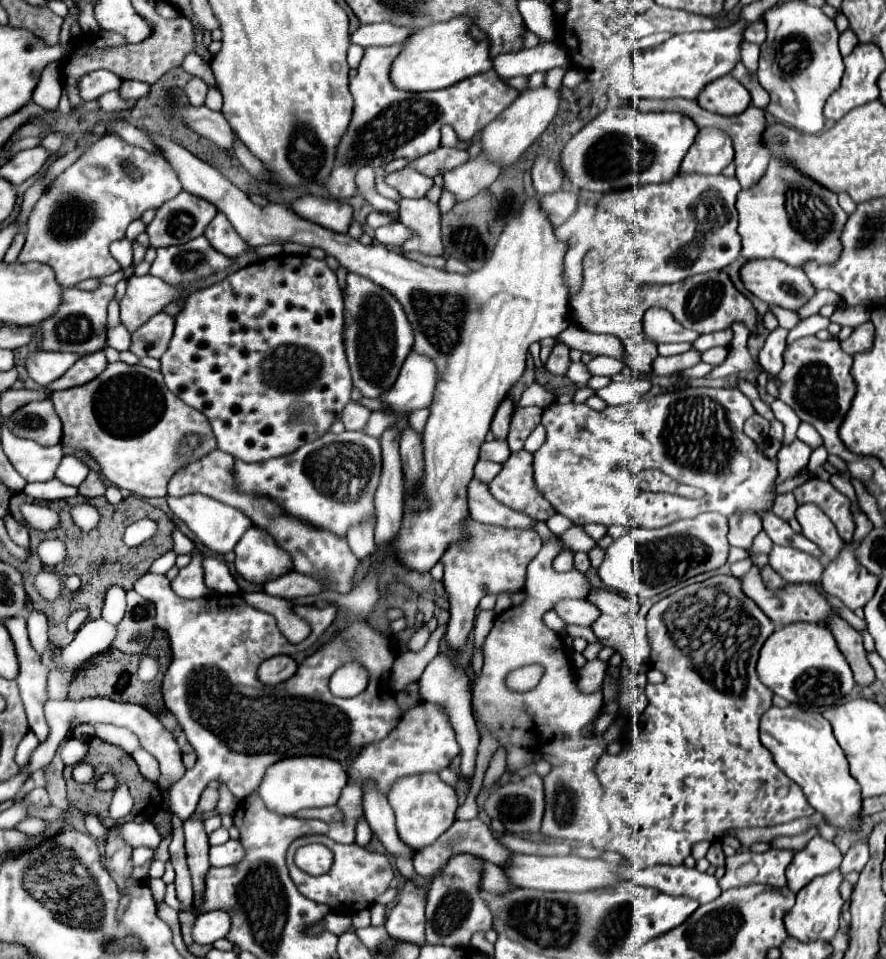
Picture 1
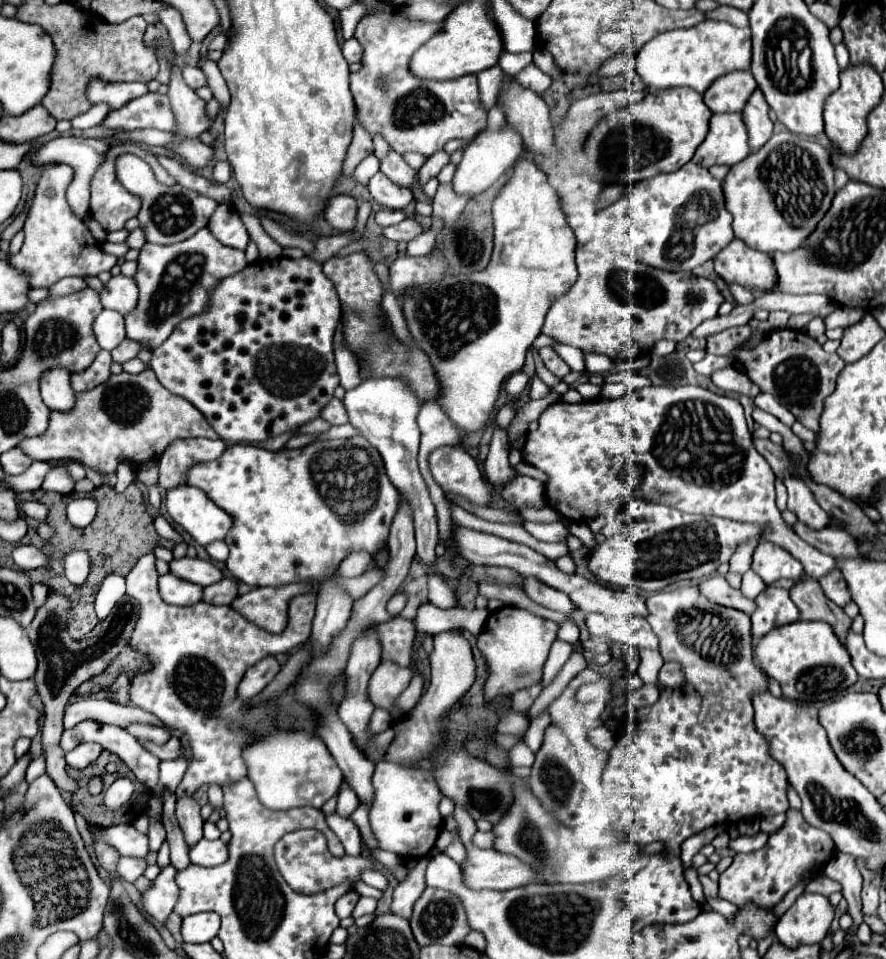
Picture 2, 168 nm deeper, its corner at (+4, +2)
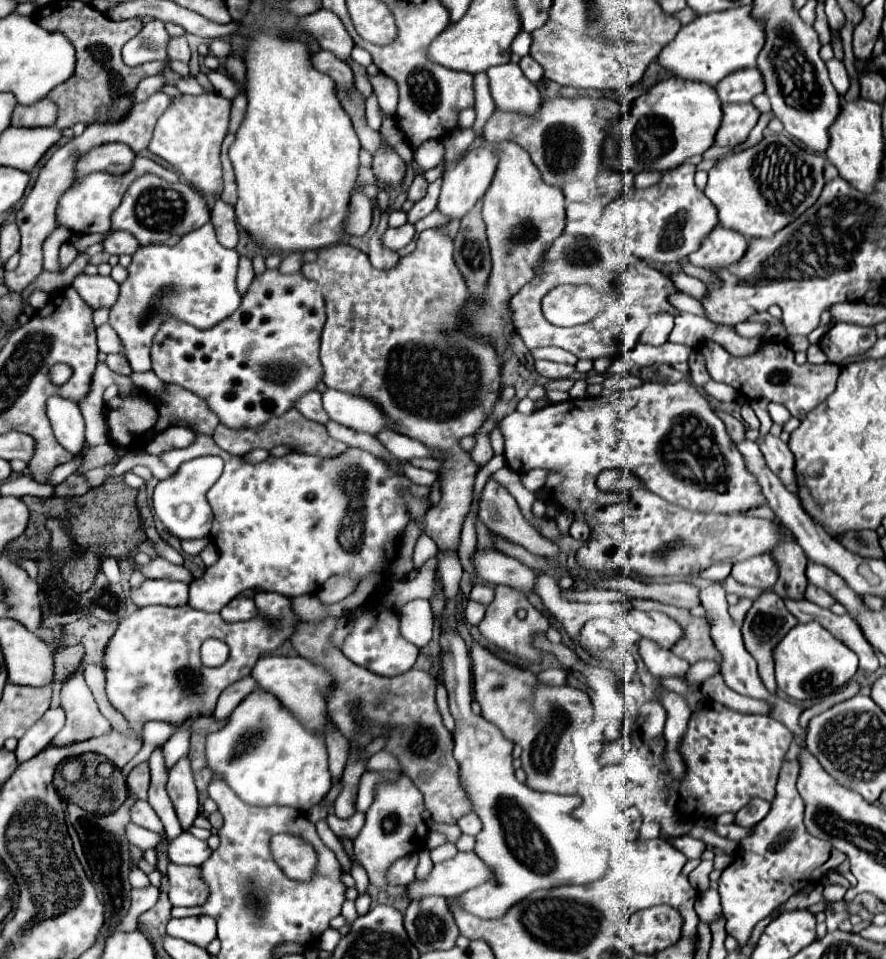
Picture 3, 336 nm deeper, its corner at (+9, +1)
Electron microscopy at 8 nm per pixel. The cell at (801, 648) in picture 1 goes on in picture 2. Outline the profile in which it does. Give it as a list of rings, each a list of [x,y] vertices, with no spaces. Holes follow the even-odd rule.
[[[798,620],[768,632],[768,636],[760,638],[758,646],[754,648],[754,656],[764,672],[780,682],[782,694],[790,700],[828,702],[838,698],[858,680],[848,650],[838,640],[832,626],[822,620]]]

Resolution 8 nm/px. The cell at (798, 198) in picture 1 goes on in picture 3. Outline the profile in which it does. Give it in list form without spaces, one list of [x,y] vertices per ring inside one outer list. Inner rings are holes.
[[[767,131],[761,143],[757,143],[755,147],[749,147],[741,153],[735,153],[735,155],[721,159],[709,171],[705,195],[719,209],[719,223],[725,229],[733,229],[749,239],[773,237],[777,231],[781,231],[783,227],[787,227],[789,223],[799,219],[819,199],[819,195],[825,187],[825,177],[823,177],[825,163],[827,163],[827,159],[823,155],[799,147],[795,141],[791,141],[783,133],[769,133]]]

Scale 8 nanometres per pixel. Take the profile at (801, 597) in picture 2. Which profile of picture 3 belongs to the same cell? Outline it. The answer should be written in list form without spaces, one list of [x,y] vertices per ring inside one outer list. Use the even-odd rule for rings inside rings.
[[[785,529],[785,533],[787,533],[787,541],[779,545],[779,549],[771,551],[775,561],[779,561],[779,581],[775,583],[773,591],[783,599],[797,601],[797,599],[805,599],[807,555],[795,543],[795,537],[791,535],[791,531]]]

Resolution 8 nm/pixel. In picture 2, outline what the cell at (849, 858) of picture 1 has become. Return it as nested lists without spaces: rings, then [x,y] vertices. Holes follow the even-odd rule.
[[[836,854],[832,858],[832,862],[826,864],[824,874],[842,884],[842,894],[848,900],[848,914],[854,918],[852,930],[856,930],[858,924],[862,922],[862,902],[860,902],[862,876],[856,868],[854,858],[846,856],[846,854]]]

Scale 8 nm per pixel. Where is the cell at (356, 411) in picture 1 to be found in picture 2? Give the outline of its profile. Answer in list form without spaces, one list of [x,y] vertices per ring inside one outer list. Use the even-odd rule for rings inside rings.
[[[332,398],[322,410],[320,410],[320,418],[324,418],[330,424],[346,424],[348,416],[346,410],[342,406],[342,402],[338,398]]]

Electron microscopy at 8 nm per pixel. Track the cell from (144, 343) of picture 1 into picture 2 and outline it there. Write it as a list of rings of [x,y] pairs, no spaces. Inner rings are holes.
[[[124,340],[122,344],[118,344],[114,350],[112,350],[112,358],[114,358],[114,362],[118,362],[118,364],[124,364],[124,362],[128,362],[128,360],[132,360],[132,358],[136,358],[136,354],[138,354],[138,350],[140,348],[144,348],[144,346],[140,346],[138,342],[134,342],[134,340]]]

